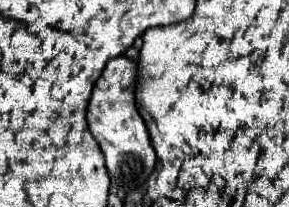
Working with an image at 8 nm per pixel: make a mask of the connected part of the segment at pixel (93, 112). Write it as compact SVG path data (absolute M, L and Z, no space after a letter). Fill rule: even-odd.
M125 55L115 57L105 65L87 105L89 129L103 151L109 175L119 187L127 191L141 187L155 167L155 151L135 103L135 81L137 65Z

